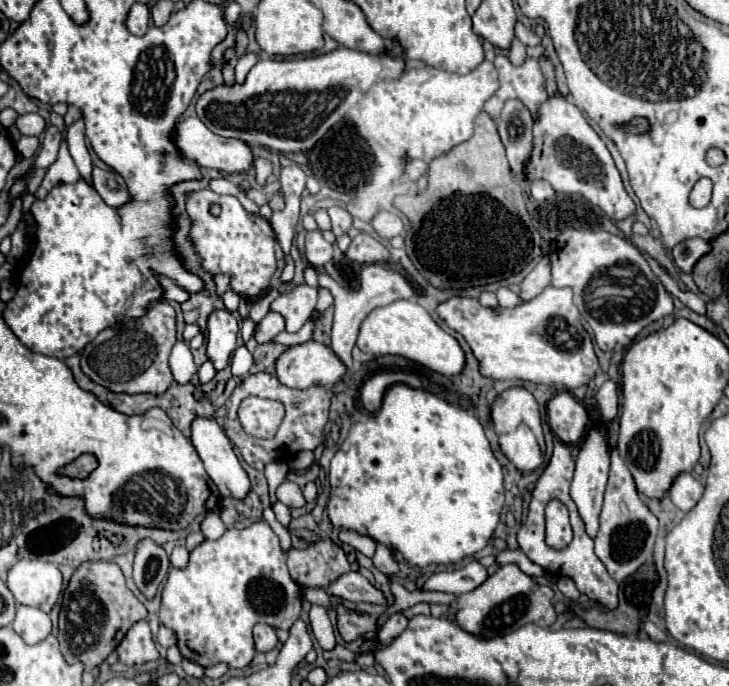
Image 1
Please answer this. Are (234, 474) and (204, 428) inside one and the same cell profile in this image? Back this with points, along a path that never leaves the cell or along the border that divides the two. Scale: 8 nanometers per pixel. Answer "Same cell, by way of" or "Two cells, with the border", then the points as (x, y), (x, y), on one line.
Same cell, by way of (218, 448)

